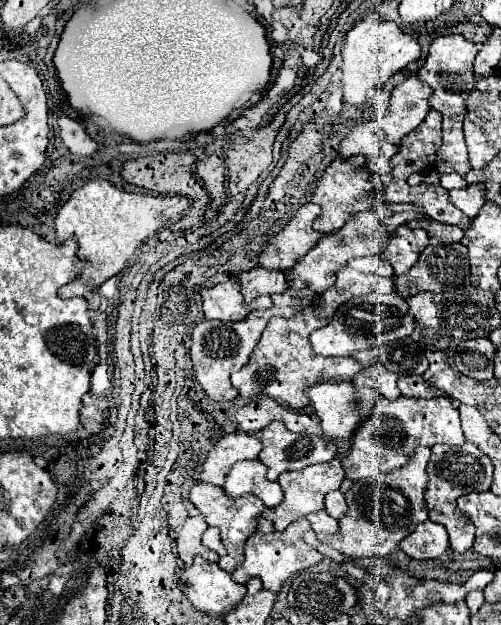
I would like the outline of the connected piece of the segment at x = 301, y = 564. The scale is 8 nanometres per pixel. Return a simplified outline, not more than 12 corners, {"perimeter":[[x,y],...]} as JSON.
{"perimeter":[[307,518],[285,532],[255,532],[245,562],[231,574],[245,584],[257,576],[279,592],[285,580],[323,554],[303,540]]}

